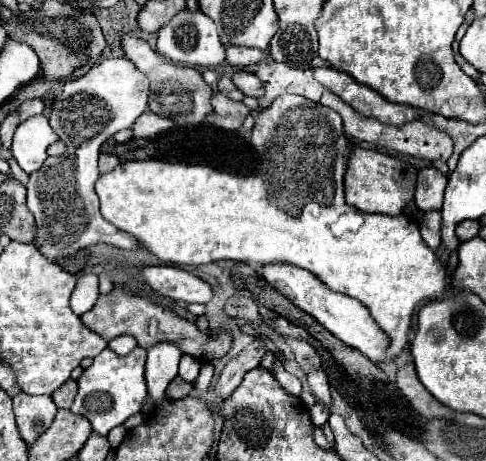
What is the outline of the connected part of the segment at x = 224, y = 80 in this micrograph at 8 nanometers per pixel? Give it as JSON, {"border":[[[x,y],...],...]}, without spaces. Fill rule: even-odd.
{"border":[[[220,77],[216,89],[218,89],[220,93],[224,93],[226,97],[230,97],[232,101],[242,101],[242,97],[244,97],[244,93],[238,91],[238,87],[232,83],[230,77]]]}

